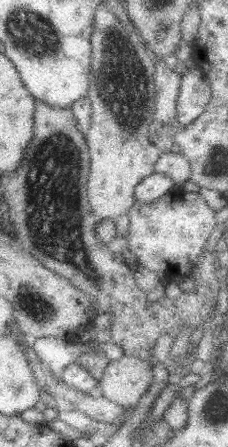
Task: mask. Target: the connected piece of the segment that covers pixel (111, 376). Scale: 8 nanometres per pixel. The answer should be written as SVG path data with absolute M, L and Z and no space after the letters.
M124 354L120 359L110 361L98 382L97 393L125 408L136 406L153 382L153 361L142 360L137 356Z

